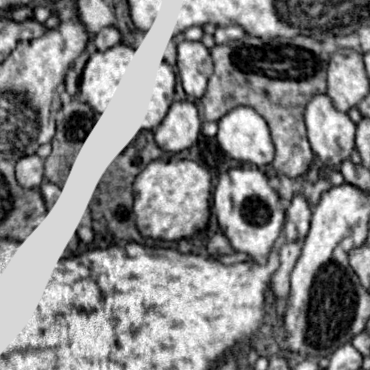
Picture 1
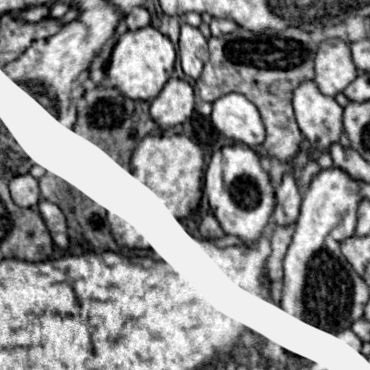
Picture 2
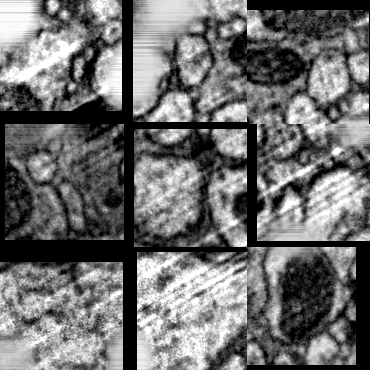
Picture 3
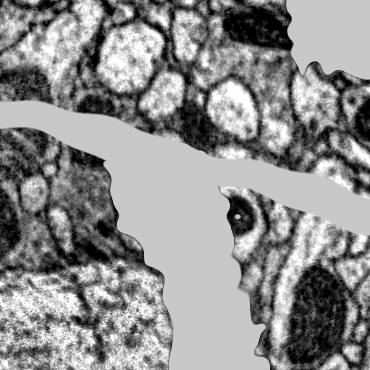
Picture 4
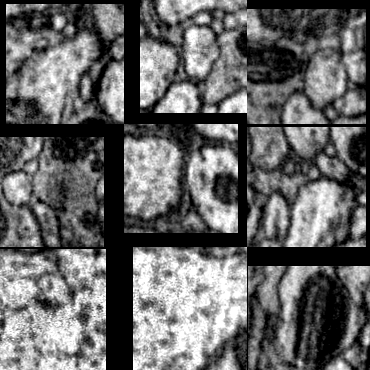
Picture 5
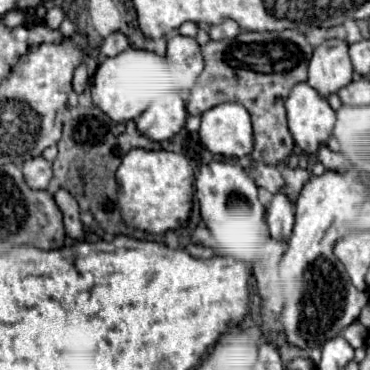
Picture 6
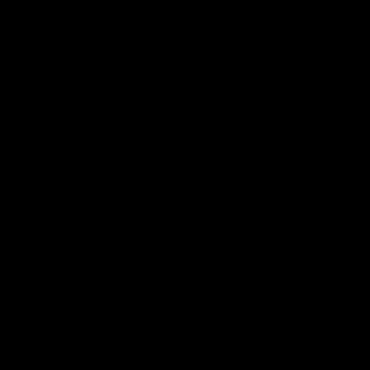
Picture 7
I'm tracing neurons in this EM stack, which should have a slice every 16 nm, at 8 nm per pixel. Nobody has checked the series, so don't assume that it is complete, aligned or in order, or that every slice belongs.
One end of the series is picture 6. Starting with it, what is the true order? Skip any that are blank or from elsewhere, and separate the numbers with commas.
6, 3, 5, 1, 2, 4

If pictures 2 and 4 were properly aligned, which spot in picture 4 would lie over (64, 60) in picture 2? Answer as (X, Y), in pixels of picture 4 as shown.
(58, 50)

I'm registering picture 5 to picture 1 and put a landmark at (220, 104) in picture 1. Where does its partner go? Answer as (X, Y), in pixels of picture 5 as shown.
(223, 87)

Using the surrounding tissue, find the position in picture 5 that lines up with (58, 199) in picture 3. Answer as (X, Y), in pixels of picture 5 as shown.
(34, 220)

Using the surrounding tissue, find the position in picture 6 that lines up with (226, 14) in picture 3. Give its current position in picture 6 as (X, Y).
(217, 16)

